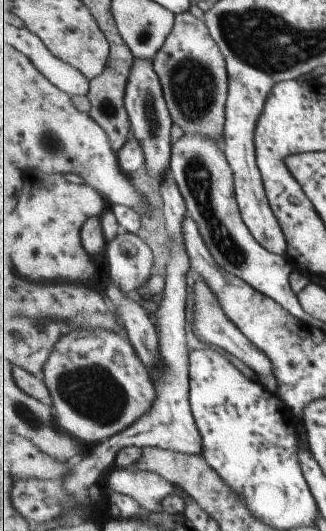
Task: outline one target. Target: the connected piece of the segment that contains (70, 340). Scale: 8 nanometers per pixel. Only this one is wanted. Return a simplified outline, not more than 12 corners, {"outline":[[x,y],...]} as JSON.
{"outline":[[69,330],[44,365],[56,423],[101,443],[158,393],[127,335]]}

